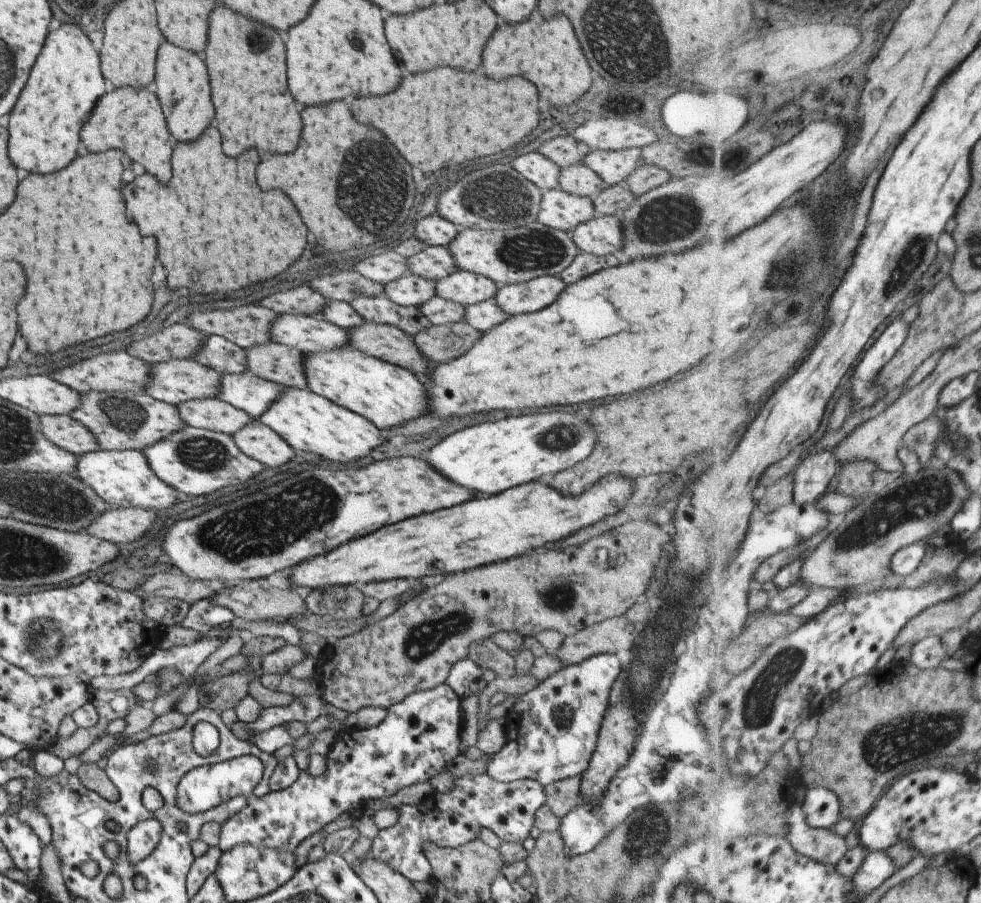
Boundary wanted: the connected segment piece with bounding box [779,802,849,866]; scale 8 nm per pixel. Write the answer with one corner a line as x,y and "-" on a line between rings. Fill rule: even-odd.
794,802
791,807
783,805
779,809
786,813
789,828
786,837
799,853
818,862
837,866
849,852
843,835
839,835
835,830
810,826
802,803

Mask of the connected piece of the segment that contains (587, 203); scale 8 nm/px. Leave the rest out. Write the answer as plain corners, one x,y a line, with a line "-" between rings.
561,188
545,190
542,194
537,218
540,223
571,234
578,225
594,218
595,206
591,197
581,197

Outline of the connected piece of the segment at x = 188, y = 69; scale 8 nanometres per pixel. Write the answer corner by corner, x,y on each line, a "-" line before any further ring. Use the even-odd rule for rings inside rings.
168,42
162,44
157,56
154,94
160,100
160,106
166,114
170,134
178,142
194,142
202,136
202,132
208,128
208,124
212,122
216,114
212,106
212,98
210,98
210,82
208,82
206,64
196,54
176,48

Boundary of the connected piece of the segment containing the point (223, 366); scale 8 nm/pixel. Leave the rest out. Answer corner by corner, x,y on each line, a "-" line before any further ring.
209,335
193,358
223,375
239,375
247,370
246,351
220,335

